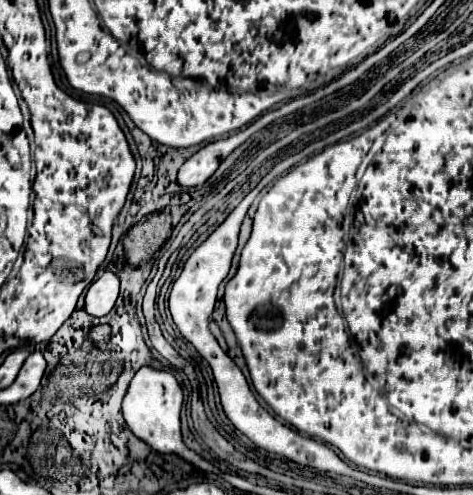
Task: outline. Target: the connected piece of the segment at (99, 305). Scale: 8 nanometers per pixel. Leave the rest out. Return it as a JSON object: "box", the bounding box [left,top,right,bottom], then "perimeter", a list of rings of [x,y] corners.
{"box":[85,271,119,317],"perimeter":[[[111,271],[101,273],[101,277],[89,287],[85,295],[85,311],[91,317],[105,317],[119,295],[119,277]]]}

